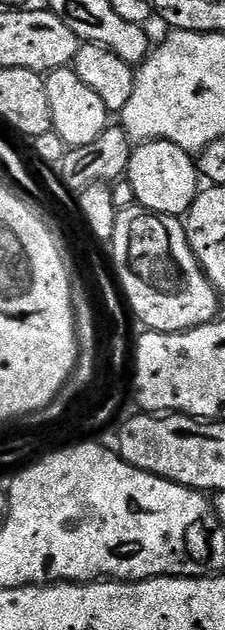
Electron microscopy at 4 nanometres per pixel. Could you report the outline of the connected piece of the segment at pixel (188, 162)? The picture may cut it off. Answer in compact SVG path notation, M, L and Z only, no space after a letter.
M142 142L133 149L126 181L134 188L137 203L156 214L187 215L198 193L198 171L193 155L169 142Z

